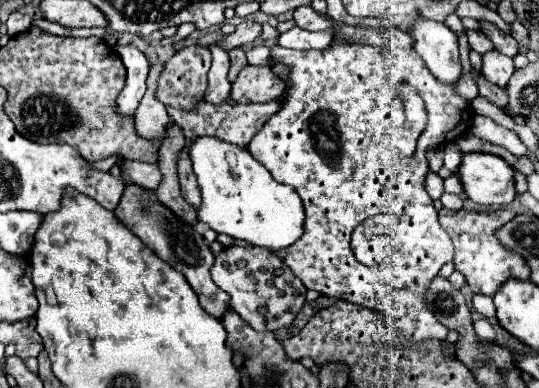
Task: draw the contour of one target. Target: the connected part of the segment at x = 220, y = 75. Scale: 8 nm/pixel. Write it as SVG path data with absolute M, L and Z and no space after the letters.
M215 42L207 46L211 50L213 66L209 70L209 86L205 90L205 100L211 104L221 104L229 98L231 94L231 82L227 80L227 70L229 70L229 56L223 48L217 48Z

